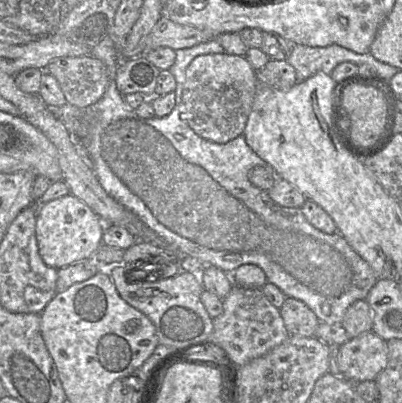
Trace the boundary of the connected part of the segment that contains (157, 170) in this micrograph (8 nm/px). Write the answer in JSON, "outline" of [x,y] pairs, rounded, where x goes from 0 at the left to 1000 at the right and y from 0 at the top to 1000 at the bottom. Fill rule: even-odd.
{"outline":[[[274,92],[226,122],[226,139],[266,166],[271,208],[254,243],[221,268],[194,268],[172,256],[117,268],[154,300],[182,335],[182,305],[214,275],[229,275],[224,330],[197,352],[221,392],[259,474],[333,529],[373,568],[435,608],[453,633],[490,643],[512,660],[530,660],[560,677],[580,677],[609,655],[652,667],[664,700],[684,707],[711,737],[754,749],[799,797],[813,804],[848,801],[866,762],[888,744],[908,744],[940,690],[915,658],[836,576],[811,581],[769,556],[744,516],[714,516],[687,506],[654,474],[617,447],[617,427],[634,412],[667,409],[614,360],[604,335],[542,357],[493,337],[455,298],[453,231],[460,176],[495,136],[562,132],[540,97],[525,97],[475,119],[435,124],[433,159],[418,171],[435,194],[435,263],[410,290],[351,293],[311,251],[289,216],[289,176],[296,161],[294,104]]]}

